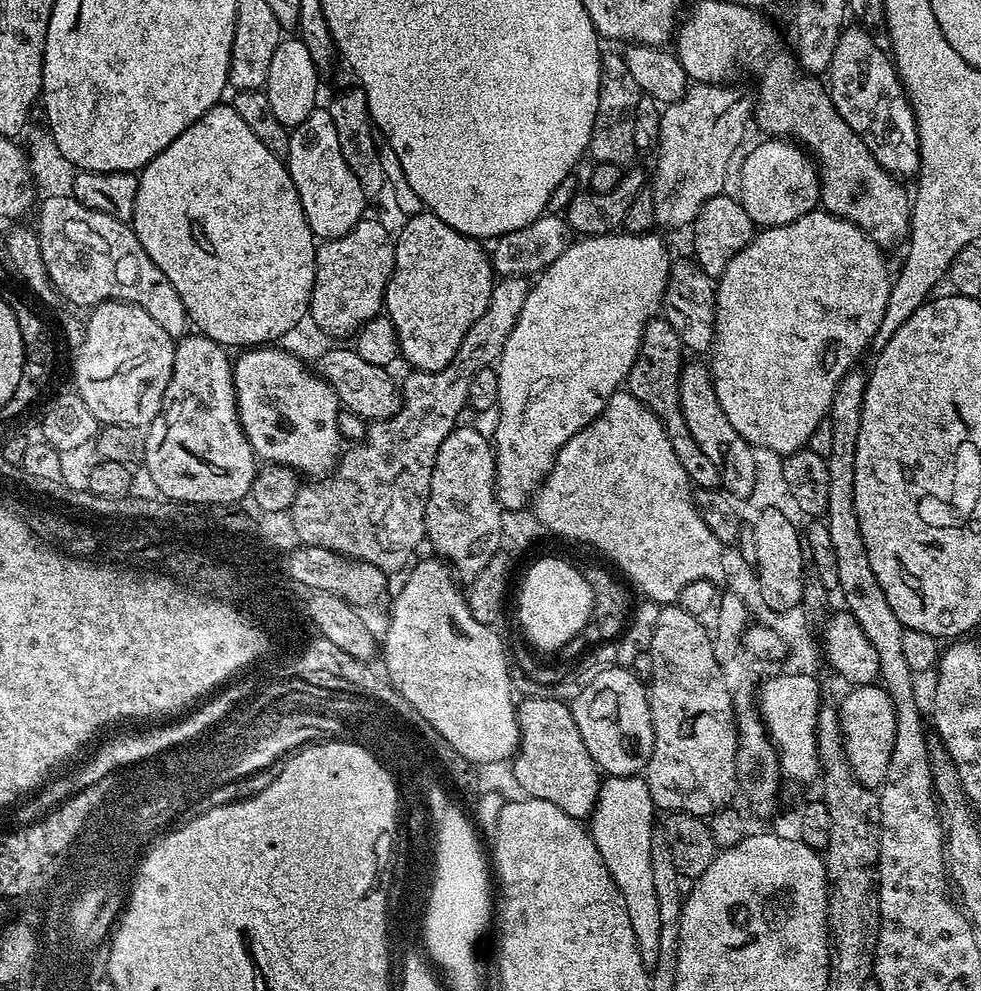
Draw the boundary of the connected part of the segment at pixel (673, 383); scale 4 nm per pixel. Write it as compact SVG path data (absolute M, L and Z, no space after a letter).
M653 318L646 326L644 337L640 343L640 353L630 370L626 381L627 391L634 398L641 400L656 417L663 422L664 429L674 446L674 454L678 454L678 462L682 462L682 470L686 470L689 480L697 489L721 487L720 471L706 454L694 442L690 434L690 426L686 426L686 418L680 409L680 372L686 363L686 349L678 338L674 326L663 318Z

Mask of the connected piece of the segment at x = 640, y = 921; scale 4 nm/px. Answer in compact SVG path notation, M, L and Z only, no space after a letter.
M643 775L608 776L600 785L600 796L595 800L596 808L590 817L590 835L602 854L602 862L606 862L606 870L614 878L622 898L626 902L626 910L630 914L630 922L634 926L634 938L638 942L638 950L642 954L642 962L649 966L658 958L658 942L660 941L660 915L658 914L658 898L656 883L652 869L652 812L654 805L650 798L647 779Z

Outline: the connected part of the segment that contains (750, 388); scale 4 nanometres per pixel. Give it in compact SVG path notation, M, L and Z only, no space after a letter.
M817 210L808 212L789 224L757 231L752 241L741 252L734 254L734 258L730 258L716 284L716 339L712 341L710 349L710 371L714 394L718 394L718 406L722 406L726 418L730 418L730 426L734 426L734 430L738 430L738 434L742 434L742 438L746 438L753 449L765 448L768 452L777 452L777 457L780 458L789 456L807 445L818 422L827 417L828 407L832 405L834 390L840 385L840 379L859 361L856 359L864 351L869 351L874 334L880 329L880 323L886 314L886 302L890 298L893 277L888 276L888 264L883 255L885 253L880 245L874 243L861 228L840 216Z

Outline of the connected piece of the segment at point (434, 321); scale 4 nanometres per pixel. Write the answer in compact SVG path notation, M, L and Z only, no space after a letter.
M427 210L420 212L416 216L407 217L403 221L405 223L397 231L394 236L396 245L396 261L394 262L394 270L390 282L384 291L383 311L392 319L396 327L396 333L400 339L400 356L408 359L412 363L411 367L418 372L440 372L449 362L458 354L458 350L464 341L464 335L470 330L470 326L474 326L474 322L478 322L478 318L482 318L482 314L488 308L488 303L492 297L492 285L494 283L494 269L492 266L492 258L487 247L483 248L481 241L475 236L467 236L458 230L454 230L446 222L442 222L442 218L438 218L434 213Z

